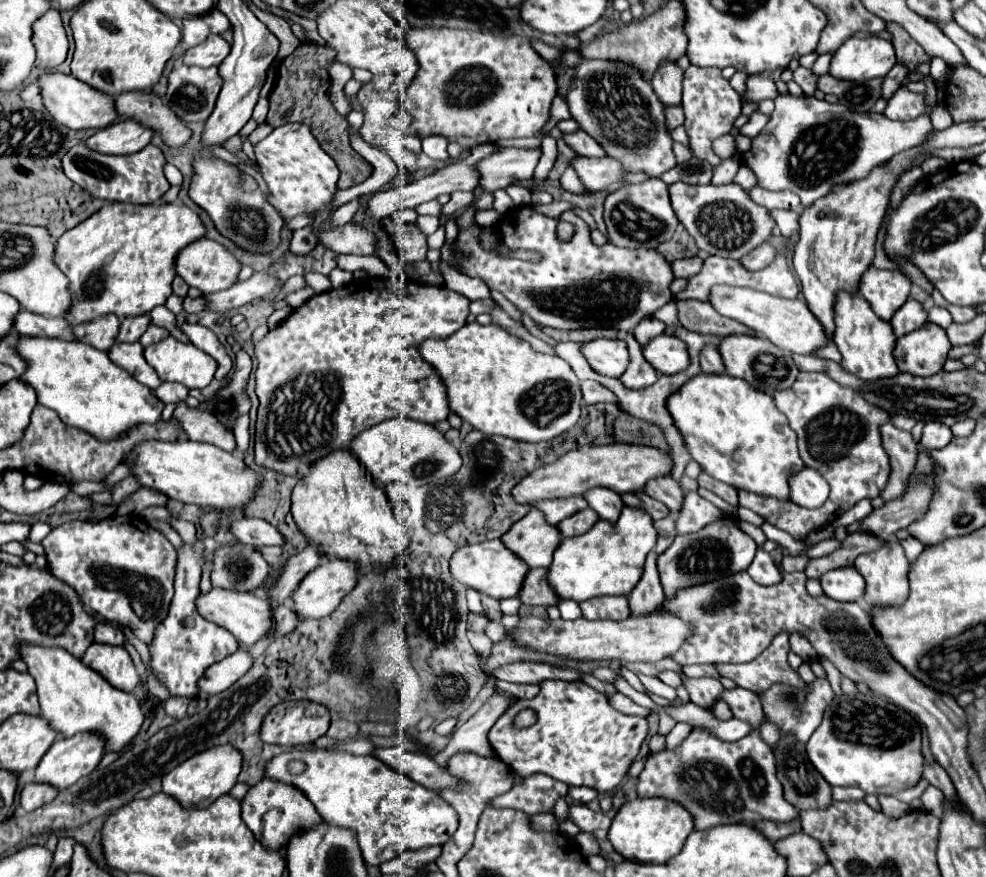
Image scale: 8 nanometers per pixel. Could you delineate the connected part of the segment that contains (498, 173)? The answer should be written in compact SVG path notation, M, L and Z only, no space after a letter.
M498 149L492 157L484 157L484 161L476 165L476 169L480 169L480 187L486 191L496 191L514 181L530 179L540 155L540 149Z

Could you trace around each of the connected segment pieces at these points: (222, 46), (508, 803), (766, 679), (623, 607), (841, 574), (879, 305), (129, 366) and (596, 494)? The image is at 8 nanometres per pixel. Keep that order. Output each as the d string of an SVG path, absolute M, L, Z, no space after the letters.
M210 35L200 45L188 49L186 55L182 57L182 63L196 67L214 67L220 65L228 53L230 53L230 43L220 35Z
M533 774L518 785L514 785L508 793L496 797L492 807L512 807L520 809L528 815L536 813L552 813L556 801L566 797L568 785L544 774Z
M780 633L760 657L742 665L716 665L722 677L736 681L738 687L750 689L754 693L762 693L772 683L786 683L792 687L804 687L804 681L798 673L788 665L788 635Z
M596 597L596 601L584 601L582 615L590 615L586 619L626 619L630 615L628 597Z
M854 567L828 571L820 581L824 593L836 601L860 601L864 597L864 577Z
M870 267L860 279L860 293L880 319L890 321L892 315L908 301L910 295L908 277L898 271L886 271Z
M114 343L112 349L108 351L108 357L122 369L126 369L136 381L142 385L156 389L162 381L156 377L154 369L144 361L142 345L140 343Z
M604 487L590 489L588 493L584 493L584 499L598 513L600 519L606 519L610 523L618 519L620 509L624 507L620 495L616 495L616 491L612 491L612 489L604 489Z

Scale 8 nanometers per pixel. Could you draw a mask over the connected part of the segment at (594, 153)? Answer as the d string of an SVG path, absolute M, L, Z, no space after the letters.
M574 131L574 133L562 133L560 135L566 145L576 153L576 155L584 155L584 157L604 157L602 147L584 131Z

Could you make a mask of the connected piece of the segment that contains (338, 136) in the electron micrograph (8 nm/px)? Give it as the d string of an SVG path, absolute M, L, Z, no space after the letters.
M302 43L296 47L292 55L288 55L278 69L278 81L274 91L270 93L270 111L266 117L266 123L270 127L278 127L284 123L292 123L294 119L306 123L314 137L322 141L322 147L326 153L330 153L340 169L340 179L338 187L352 187L362 181L366 181L372 175L372 165L358 155L352 145L350 137L346 133L346 119L340 117L328 97L328 87L330 87L330 73L328 67L336 61L336 51L326 45L314 45L314 43Z

